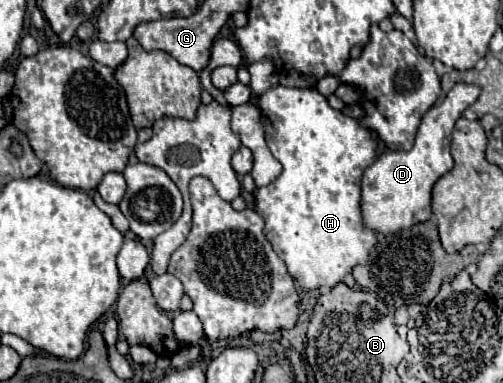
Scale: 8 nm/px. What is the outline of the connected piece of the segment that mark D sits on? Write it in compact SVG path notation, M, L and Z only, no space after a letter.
M455 84L443 102L437 102L421 120L417 138L407 152L383 152L365 172L361 184L361 216L363 226L379 234L397 234L431 218L431 186L437 178L453 168L449 154L451 130L455 120L479 96L473 84Z

